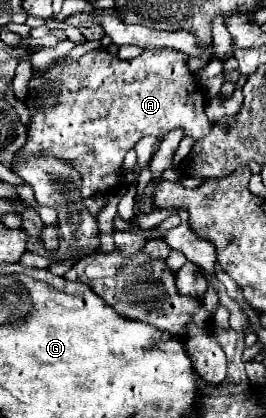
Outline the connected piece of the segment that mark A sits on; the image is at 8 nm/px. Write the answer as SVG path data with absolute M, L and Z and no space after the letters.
M106 49L92 51L80 57L74 63L58 61L58 65L50 67L40 79L30 81L30 91L40 93L44 97L42 103L26 101L30 109L28 123L28 141L18 151L20 157L30 157L38 151L48 151L60 159L68 159L72 167L82 175L82 195L92 197L98 191L106 191L118 183L118 173L122 169L124 155L136 145L144 135L154 135L162 139L166 133L174 129L184 129L184 137L204 139L212 125L206 117L206 97L200 87L194 83L194 75L186 65L188 53L176 49L144 50L134 59L118 59Z

